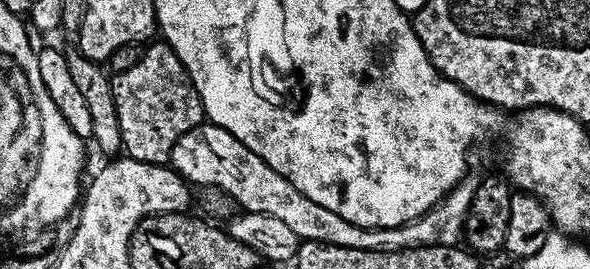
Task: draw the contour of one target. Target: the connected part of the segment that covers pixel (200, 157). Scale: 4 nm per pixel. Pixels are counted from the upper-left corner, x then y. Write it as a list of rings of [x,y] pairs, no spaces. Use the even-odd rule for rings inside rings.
[[[201,124],[186,132],[186,136],[174,144],[170,162],[176,173],[181,174],[189,183],[197,187],[217,186],[230,192],[230,196],[234,196],[237,204],[247,213],[286,220],[286,224],[290,224],[292,231],[302,240],[363,250],[405,250],[415,246],[457,245],[465,237],[470,200],[476,191],[476,182],[466,176],[421,218],[416,218],[405,226],[391,226],[389,230],[368,230],[365,226],[355,226],[342,220],[338,212],[330,212],[330,208],[322,208],[322,204],[314,204],[310,196],[302,196],[302,192],[298,192],[298,188],[294,188],[288,178],[278,176],[270,164],[250,152],[246,144],[242,144],[221,126]]]

